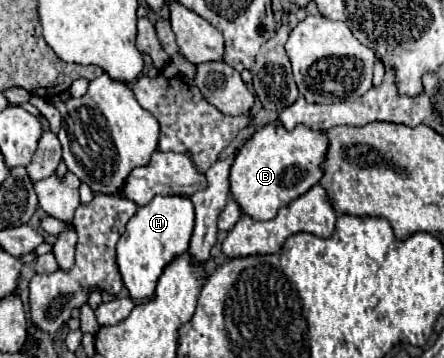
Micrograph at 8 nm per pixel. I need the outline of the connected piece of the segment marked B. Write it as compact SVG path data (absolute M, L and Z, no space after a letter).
M272 122L254 132L240 148L228 176L230 196L246 216L254 220L272 220L282 206L288 206L318 184L326 148L328 138L324 132L314 132L302 124L286 132L278 122Z

